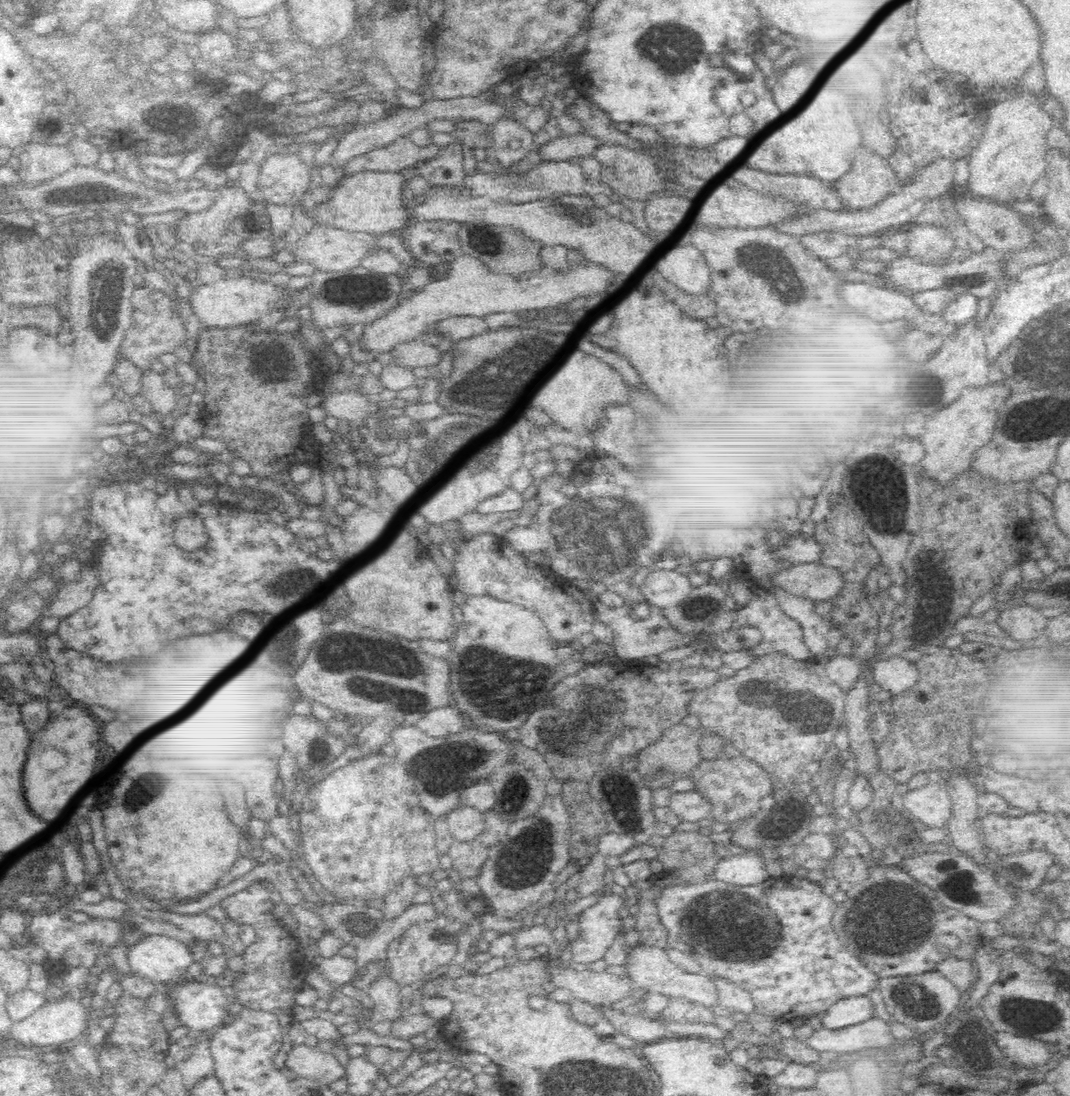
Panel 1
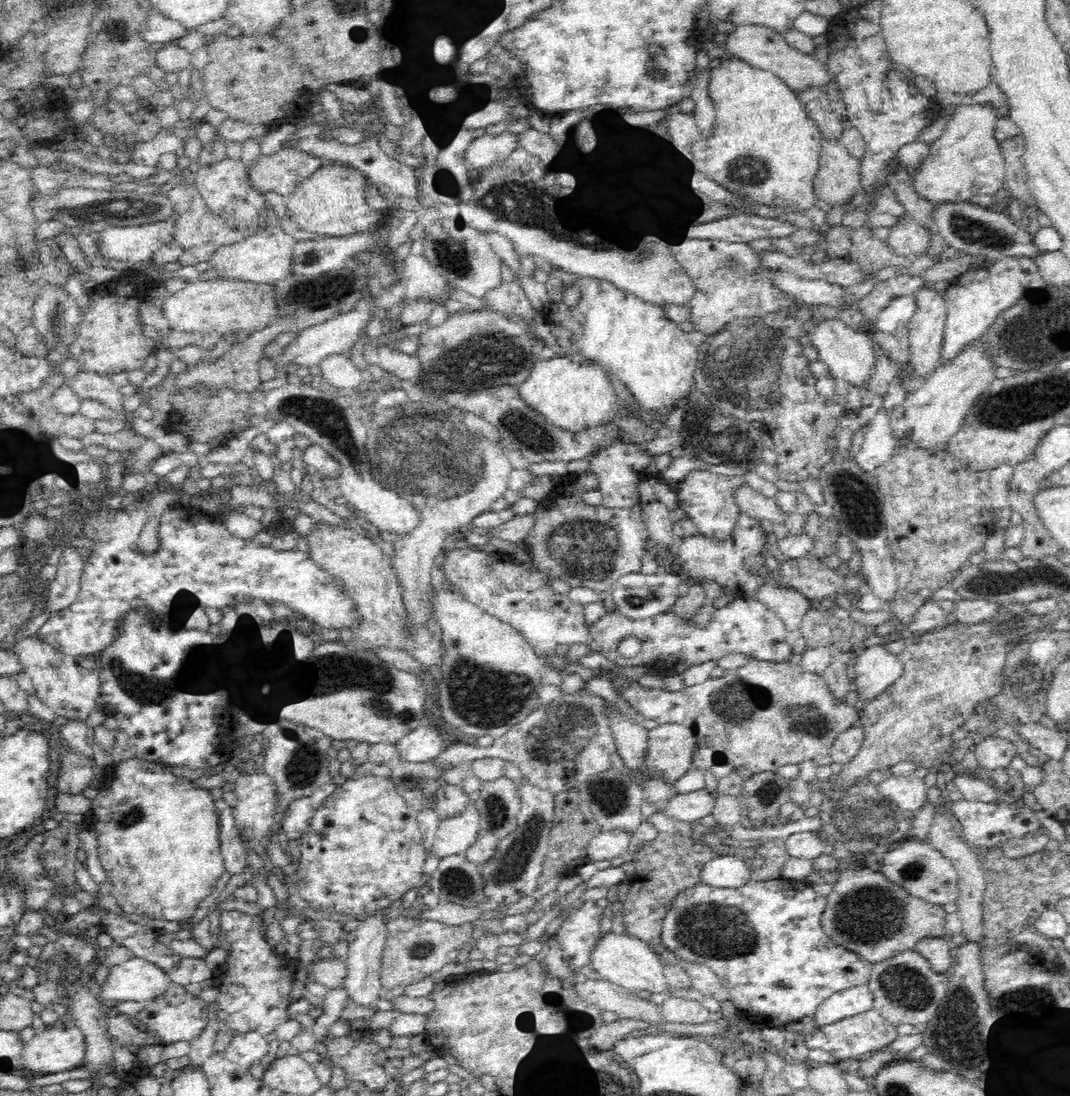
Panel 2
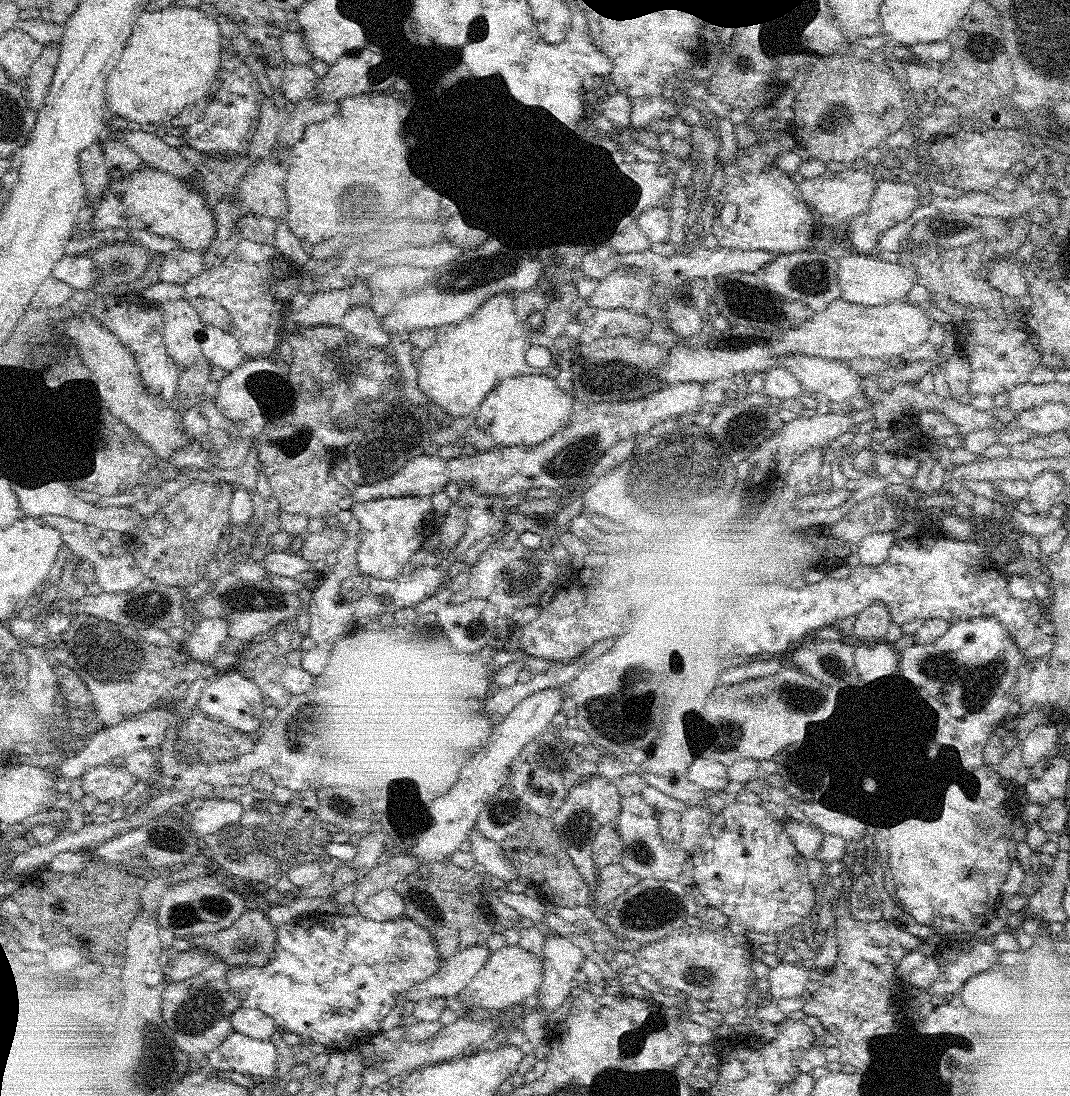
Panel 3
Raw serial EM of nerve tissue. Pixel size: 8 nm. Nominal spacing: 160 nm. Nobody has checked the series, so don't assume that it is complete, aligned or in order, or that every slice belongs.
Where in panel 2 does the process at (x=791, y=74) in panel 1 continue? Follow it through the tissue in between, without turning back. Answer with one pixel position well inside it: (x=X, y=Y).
(x=765, y=147)

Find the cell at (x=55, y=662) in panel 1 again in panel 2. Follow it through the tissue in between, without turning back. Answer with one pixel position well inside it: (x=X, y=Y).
(x=70, y=686)

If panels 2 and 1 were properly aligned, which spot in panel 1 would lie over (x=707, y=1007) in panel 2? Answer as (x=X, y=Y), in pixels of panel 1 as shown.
(x=721, y=1005)

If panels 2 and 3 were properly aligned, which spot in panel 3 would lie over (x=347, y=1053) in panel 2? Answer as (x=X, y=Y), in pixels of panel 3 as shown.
(x=768, y=1077)

